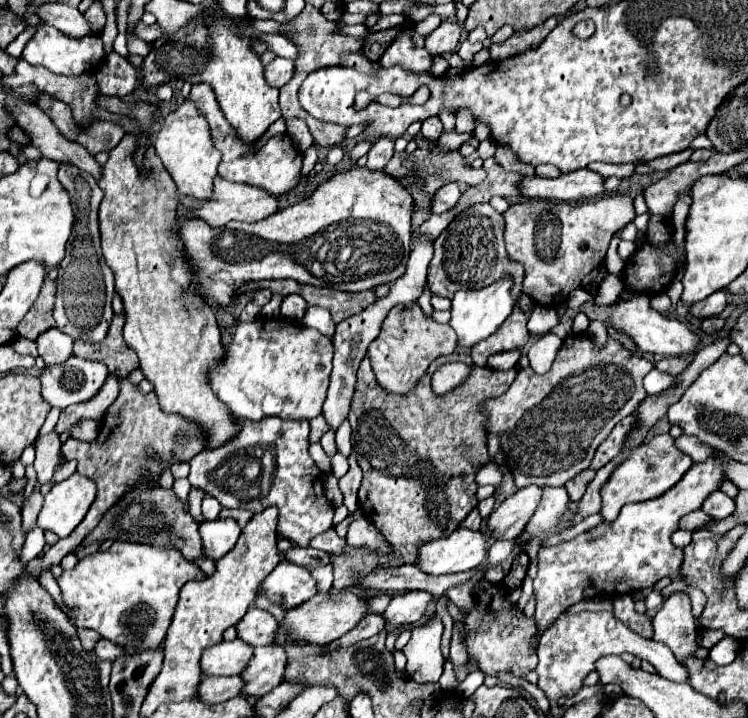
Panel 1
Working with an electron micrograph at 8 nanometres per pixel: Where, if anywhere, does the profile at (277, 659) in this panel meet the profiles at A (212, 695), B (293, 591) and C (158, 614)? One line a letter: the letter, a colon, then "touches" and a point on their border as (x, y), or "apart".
A: touches (244, 684)
B: apart
C: apart

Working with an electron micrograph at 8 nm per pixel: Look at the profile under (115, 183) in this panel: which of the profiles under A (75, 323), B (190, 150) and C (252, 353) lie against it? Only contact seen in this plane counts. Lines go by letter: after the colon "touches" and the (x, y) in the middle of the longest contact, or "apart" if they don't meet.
A: touches (99, 238)
B: touches (166, 169)
C: touches (216, 393)

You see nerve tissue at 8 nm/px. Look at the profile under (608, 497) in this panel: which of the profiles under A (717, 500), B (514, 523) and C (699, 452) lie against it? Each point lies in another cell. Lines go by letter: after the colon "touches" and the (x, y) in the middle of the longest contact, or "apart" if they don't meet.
A: apart
B: apart
C: touches (683, 451)

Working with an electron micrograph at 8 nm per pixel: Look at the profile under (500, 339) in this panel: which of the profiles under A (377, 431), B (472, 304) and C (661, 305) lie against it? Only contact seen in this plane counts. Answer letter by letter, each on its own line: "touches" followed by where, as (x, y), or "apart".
A: touches (473, 363)
B: touches (496, 330)
C: apart

